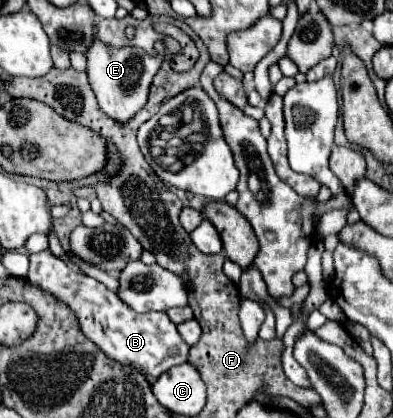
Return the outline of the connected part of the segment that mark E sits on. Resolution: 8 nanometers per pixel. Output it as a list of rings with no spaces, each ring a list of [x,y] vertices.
[[[95,36],[89,50],[85,52],[85,58],[87,58],[89,84],[99,100],[101,110],[115,120],[125,122],[145,106],[147,94],[149,94],[149,84],[163,60],[163,46],[157,46],[157,54],[151,56],[143,48],[137,48],[137,46],[123,46],[123,48],[105,46]]]

